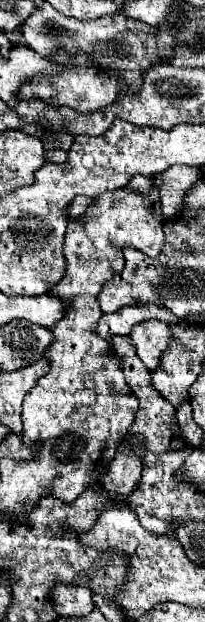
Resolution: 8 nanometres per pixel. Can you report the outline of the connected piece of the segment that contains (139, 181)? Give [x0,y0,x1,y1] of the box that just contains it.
[126,175,152,195]

